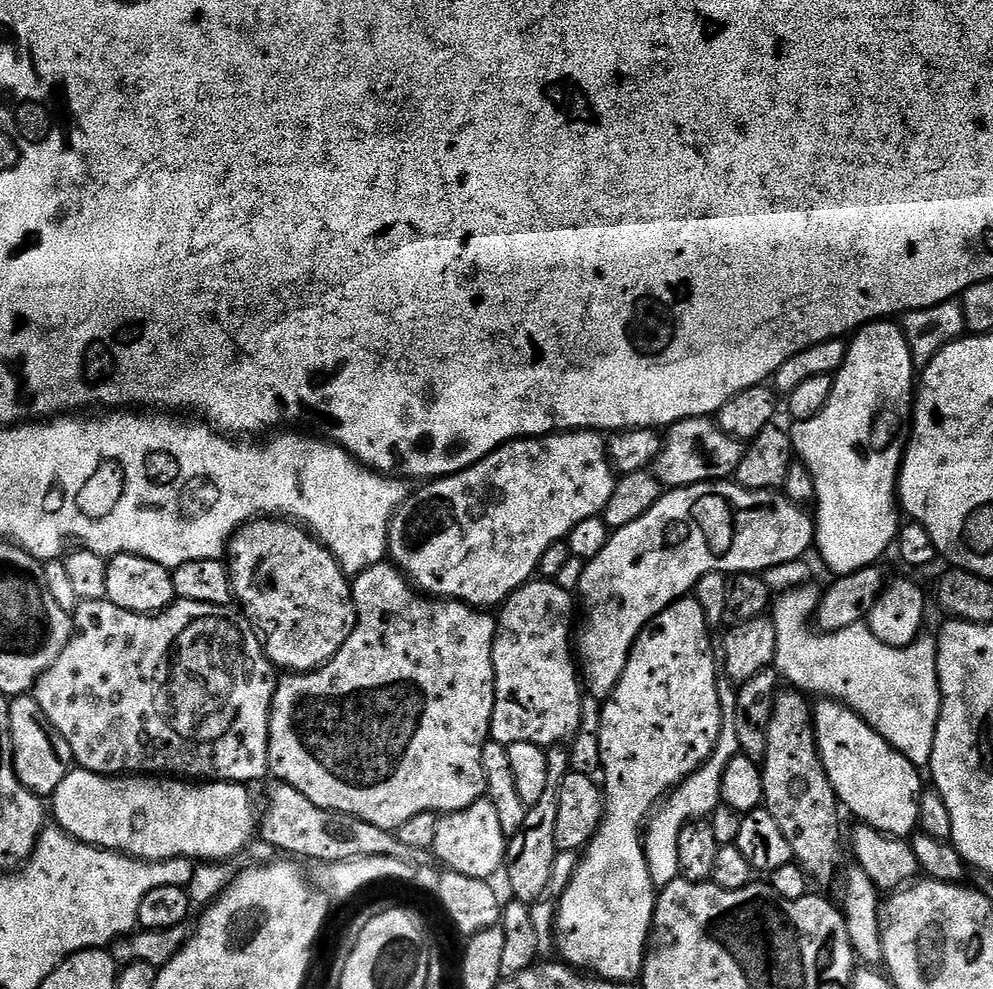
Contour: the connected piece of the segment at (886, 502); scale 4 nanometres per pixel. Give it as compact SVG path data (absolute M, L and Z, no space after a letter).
M885 318L875 322L869 322L859 329L847 341L848 353L844 356L844 365L839 372L835 373L830 390L828 404L814 418L809 420L795 421L790 428L792 437L792 451L798 457L799 463L805 464L814 478L814 490L816 498L814 501L814 548L820 551L820 556L824 559L824 564L830 571L836 572L837 577L848 576L852 572L857 572L863 568L873 567L877 563L876 559L887 550L893 547L898 533L902 527L902 512L898 507L898 485L900 482L900 466L904 463L904 449L906 447L906 429L910 424L910 417L914 407L914 365L912 362L912 351L908 345L908 340L904 337L904 329L899 323Z

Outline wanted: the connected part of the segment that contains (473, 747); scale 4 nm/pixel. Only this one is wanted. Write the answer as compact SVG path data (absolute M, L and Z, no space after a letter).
M391 562L371 564L351 581L352 596L356 600L356 629L328 663L313 672L294 672L277 679L272 713L268 727L268 771L277 781L294 786L314 806L331 812L350 814L382 826L398 830L402 822L410 822L414 814L435 812L447 814L466 810L474 802L485 799L488 787L482 770L482 750L490 739L492 715L496 701L496 675L492 661L492 639L496 636L496 616L491 611L463 604L461 600L445 600L417 590L412 581Z

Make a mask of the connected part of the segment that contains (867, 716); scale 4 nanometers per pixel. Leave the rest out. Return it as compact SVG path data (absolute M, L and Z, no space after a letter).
M809 582L800 588L791 588L789 592L781 592L775 597L776 609L770 612L770 619L774 622L774 630L778 634L778 642L776 643L776 662L775 669L780 673L785 681L788 680L793 689L799 690L805 694L813 694L817 692L817 697L827 698L830 700L838 700L841 704L856 712L862 719L869 724L878 734L882 734L882 738L886 738L886 742L890 742L890 746L894 746L894 750L898 750L903 756L909 760L917 768L924 770L932 763L932 751L934 750L934 734L938 726L938 718L940 717L940 683L938 682L938 666L936 665L936 649L937 641L928 637L928 634L921 635L919 640L915 640L910 646L905 648L895 648L894 646L886 646L886 642L878 642L878 638L874 638L874 634L868 629L867 623L861 622L854 626L846 626L837 632L821 632L810 623L810 618L815 617L816 607L820 604L822 595L821 589L815 588L815 583Z

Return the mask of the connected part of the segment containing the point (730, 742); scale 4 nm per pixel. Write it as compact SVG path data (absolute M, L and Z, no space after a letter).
M724 678L719 681L720 709L724 711L724 724L720 728L720 737L712 756L696 772L691 772L687 778L676 785L668 793L666 799L655 809L654 815L647 821L643 833L644 853L652 871L652 880L658 886L668 884L679 877L678 870L678 838L687 824L701 818L711 817L721 803L720 783L726 766L739 753L738 730L734 730L734 709L736 708L736 688L731 680Z

